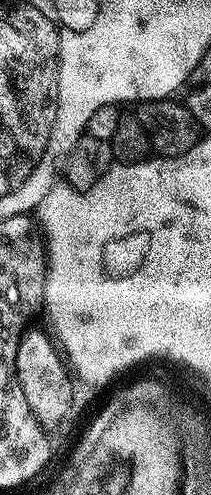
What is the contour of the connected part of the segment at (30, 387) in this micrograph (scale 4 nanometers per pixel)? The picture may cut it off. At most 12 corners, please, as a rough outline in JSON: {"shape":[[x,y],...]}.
{"shape":[[21,335],[16,377],[52,430],[72,408],[73,377],[53,337]]}

